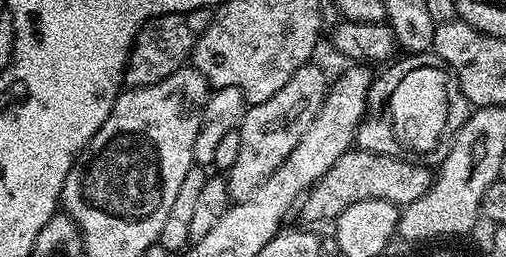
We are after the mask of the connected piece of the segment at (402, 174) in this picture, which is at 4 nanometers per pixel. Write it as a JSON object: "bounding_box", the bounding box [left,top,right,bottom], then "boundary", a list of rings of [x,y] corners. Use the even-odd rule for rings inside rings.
{"bounding_box":[300,150,435,224],"boundary":[[[351,150],[344,153],[341,158],[320,178],[300,201],[300,212],[310,224],[318,224],[321,220],[333,222],[337,220],[348,206],[356,202],[364,202],[364,198],[380,198],[384,202],[392,202],[399,206],[405,206],[416,202],[428,189],[435,178],[433,171],[425,168],[425,163],[405,155],[389,156],[388,154],[376,154],[375,152],[363,152]]]}

